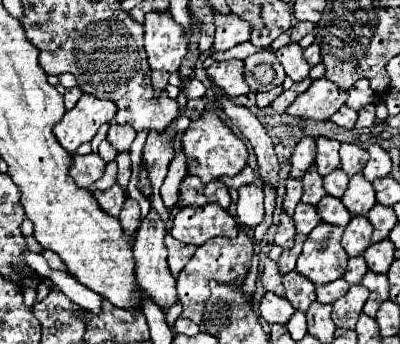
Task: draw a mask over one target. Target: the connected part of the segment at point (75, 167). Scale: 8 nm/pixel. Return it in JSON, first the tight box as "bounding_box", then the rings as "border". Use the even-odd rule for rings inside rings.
{"bounding_box":[69,153,105,189],"border":[[[97,153],[73,155],[73,165],[69,167],[69,175],[73,177],[73,181],[85,189],[93,181],[97,181],[103,175],[103,171],[105,171],[105,161]]]}

